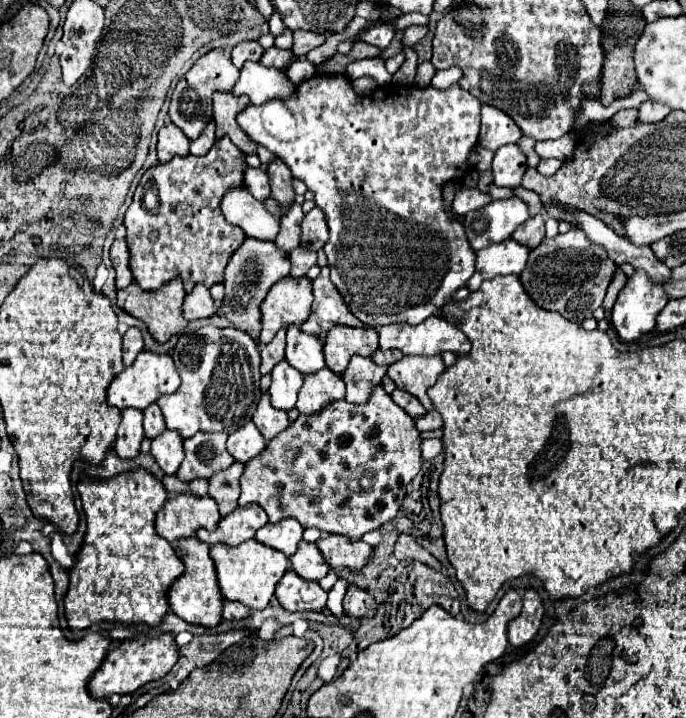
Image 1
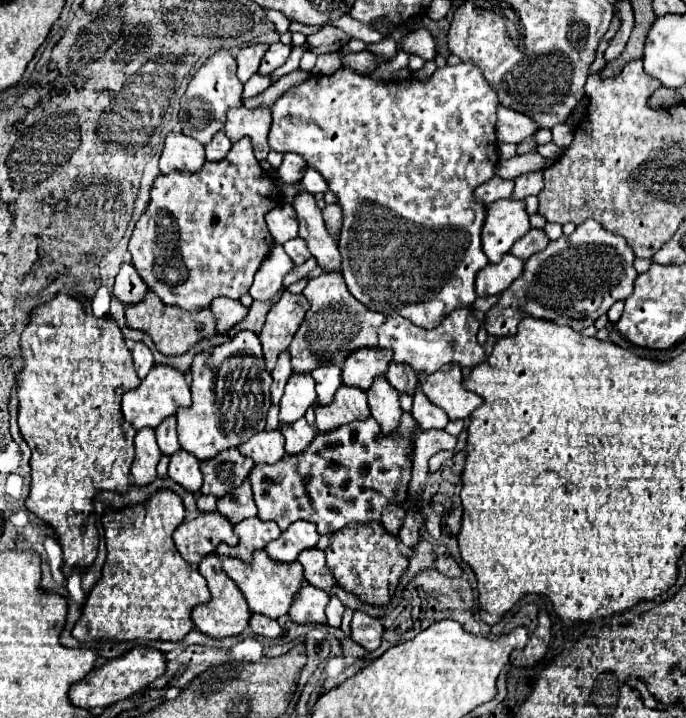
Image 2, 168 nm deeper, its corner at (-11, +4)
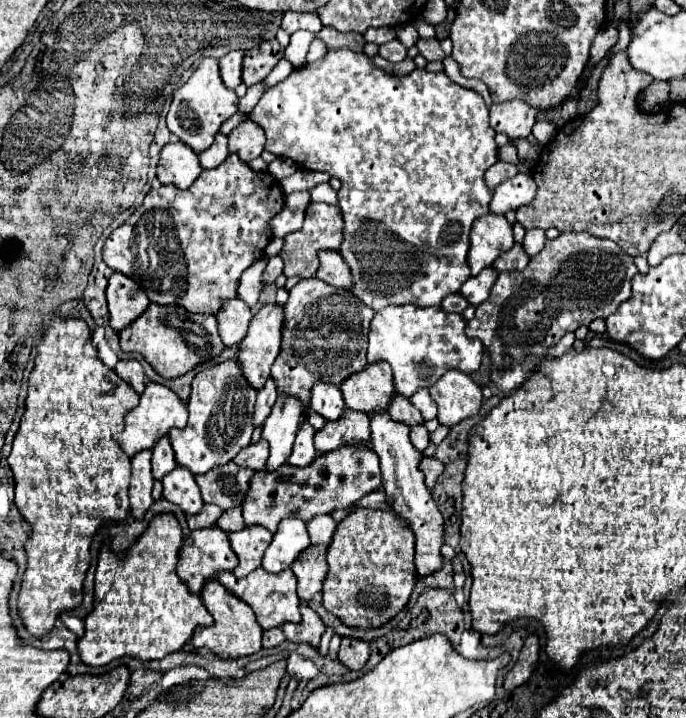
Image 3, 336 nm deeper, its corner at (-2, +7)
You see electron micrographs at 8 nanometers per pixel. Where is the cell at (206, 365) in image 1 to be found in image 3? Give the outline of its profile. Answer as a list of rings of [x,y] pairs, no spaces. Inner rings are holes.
[[[227,360],[209,370],[203,370],[193,380],[189,408],[189,422],[183,430],[175,428],[169,434],[175,462],[193,474],[207,474],[235,458],[249,442],[253,434],[251,414],[255,406],[255,390],[247,386],[237,360]]]

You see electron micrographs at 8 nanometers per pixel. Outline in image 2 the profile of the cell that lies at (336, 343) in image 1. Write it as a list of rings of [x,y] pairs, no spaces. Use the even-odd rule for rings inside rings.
[[[360,347],[344,359],[342,381],[344,385],[368,389],[374,377],[382,375],[384,369],[388,369],[388,361],[392,361],[392,349]]]

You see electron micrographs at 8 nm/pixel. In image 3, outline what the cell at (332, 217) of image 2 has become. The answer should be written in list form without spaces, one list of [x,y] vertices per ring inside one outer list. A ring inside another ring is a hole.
[[[311,202],[307,206],[307,210],[305,210],[303,228],[299,232],[291,232],[285,238],[285,244],[283,244],[283,250],[281,250],[281,258],[283,258],[283,264],[285,264],[283,274],[287,278],[291,278],[291,276],[313,278],[317,268],[319,268],[317,254],[321,250],[339,252],[341,240],[343,240],[343,216],[341,216],[341,210],[337,206],[331,206],[331,204],[315,204],[315,202]]]

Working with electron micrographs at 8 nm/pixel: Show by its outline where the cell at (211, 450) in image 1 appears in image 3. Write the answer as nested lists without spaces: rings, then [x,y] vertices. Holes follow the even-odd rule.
[[[229,462],[227,466],[219,466],[219,470],[211,470],[211,474],[195,476],[195,482],[199,484],[205,502],[217,504],[221,510],[229,510],[243,504],[253,474],[253,470],[239,468],[235,462]]]

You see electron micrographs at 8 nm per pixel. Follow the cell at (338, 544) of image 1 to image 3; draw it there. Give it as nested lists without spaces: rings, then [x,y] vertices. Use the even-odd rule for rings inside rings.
[[[355,508],[339,522],[329,546],[329,576],[323,584],[323,606],[343,624],[371,630],[393,620],[409,602],[415,572],[415,534],[411,526],[391,510]]]

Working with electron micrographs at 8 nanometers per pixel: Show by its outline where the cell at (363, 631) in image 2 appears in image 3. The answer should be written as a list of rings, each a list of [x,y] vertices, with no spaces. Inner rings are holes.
[[[343,638],[341,648],[337,654],[339,662],[347,666],[349,670],[361,670],[369,658],[369,644],[363,640],[353,640],[353,638]]]

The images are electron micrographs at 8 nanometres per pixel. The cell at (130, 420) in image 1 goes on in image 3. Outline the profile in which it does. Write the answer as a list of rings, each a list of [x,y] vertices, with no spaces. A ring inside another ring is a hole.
[[[139,452],[133,460],[133,474],[131,474],[131,488],[129,488],[129,498],[131,498],[131,516],[135,520],[143,520],[145,512],[151,508],[153,498],[151,498],[151,488],[153,488],[153,478],[151,478],[151,452]]]

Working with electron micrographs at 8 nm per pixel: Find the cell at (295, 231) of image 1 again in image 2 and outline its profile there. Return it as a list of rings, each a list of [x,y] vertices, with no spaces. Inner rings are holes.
[[[300,237],[284,243],[284,251],[286,251],[288,257],[294,261],[294,265],[300,265],[300,263],[304,263],[306,259],[312,257],[312,253],[310,253],[310,249],[308,249],[308,243],[306,243],[304,239],[300,239]]]

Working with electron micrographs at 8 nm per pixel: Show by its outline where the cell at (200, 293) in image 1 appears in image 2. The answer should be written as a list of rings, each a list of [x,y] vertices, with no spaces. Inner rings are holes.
[[[216,297],[210,303],[208,309],[216,317],[216,331],[228,331],[238,321],[242,321],[244,315],[246,315],[246,311],[248,311],[240,301],[228,299],[228,297]]]

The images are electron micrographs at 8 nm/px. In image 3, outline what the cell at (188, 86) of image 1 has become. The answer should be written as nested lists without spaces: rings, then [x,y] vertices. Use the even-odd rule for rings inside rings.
[[[203,58],[193,76],[173,94],[171,108],[167,112],[167,128],[183,144],[191,146],[191,150],[201,154],[213,144],[221,124],[237,112],[237,104],[239,104],[237,94],[223,86],[219,74],[219,62],[215,58]]]

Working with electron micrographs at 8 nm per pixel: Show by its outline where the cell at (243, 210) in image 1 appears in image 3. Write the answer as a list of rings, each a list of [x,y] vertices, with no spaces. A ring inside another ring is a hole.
[[[283,208],[283,210],[275,216],[275,220],[271,220],[273,234],[279,236],[279,238],[283,238],[283,236],[287,236],[287,234],[291,234],[291,232],[301,230],[301,226],[303,226],[303,218],[305,218],[305,214],[303,214],[301,210]]]

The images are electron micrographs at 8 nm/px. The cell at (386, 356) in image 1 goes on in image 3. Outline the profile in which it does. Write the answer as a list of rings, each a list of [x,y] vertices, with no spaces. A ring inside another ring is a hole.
[[[399,394],[391,400],[387,412],[391,414],[393,420],[403,422],[403,424],[407,424],[409,428],[413,428],[413,426],[417,426],[417,424],[425,424],[423,416],[421,416],[415,408],[411,408],[409,398],[403,398],[403,396],[399,396]]]

